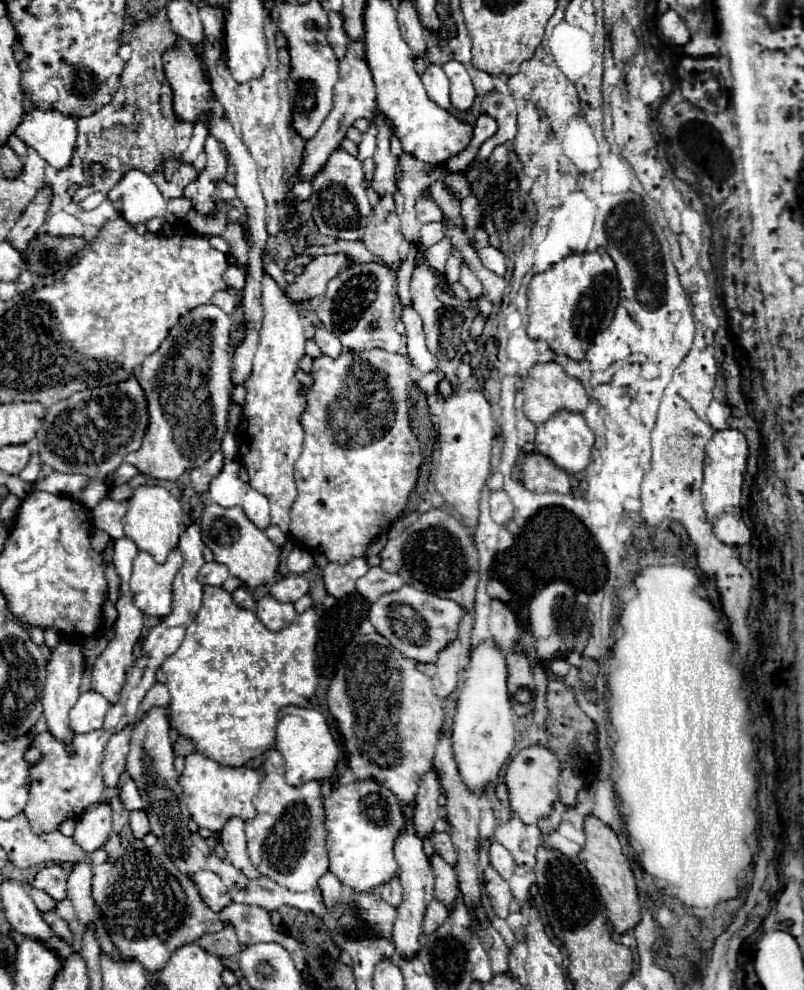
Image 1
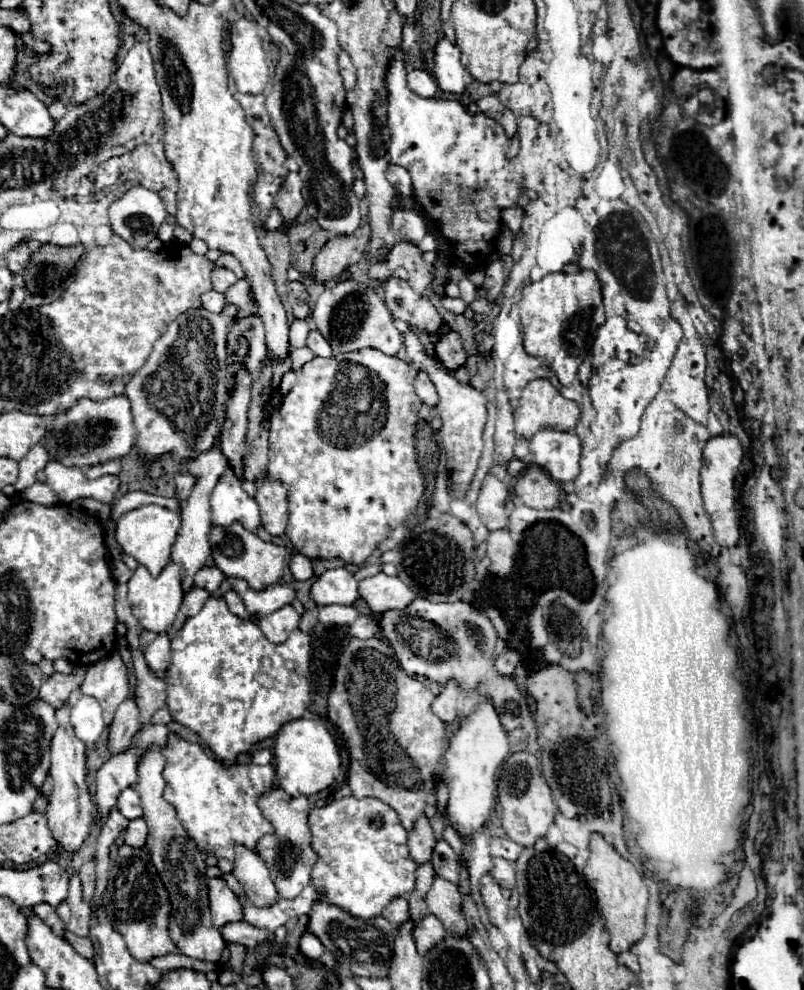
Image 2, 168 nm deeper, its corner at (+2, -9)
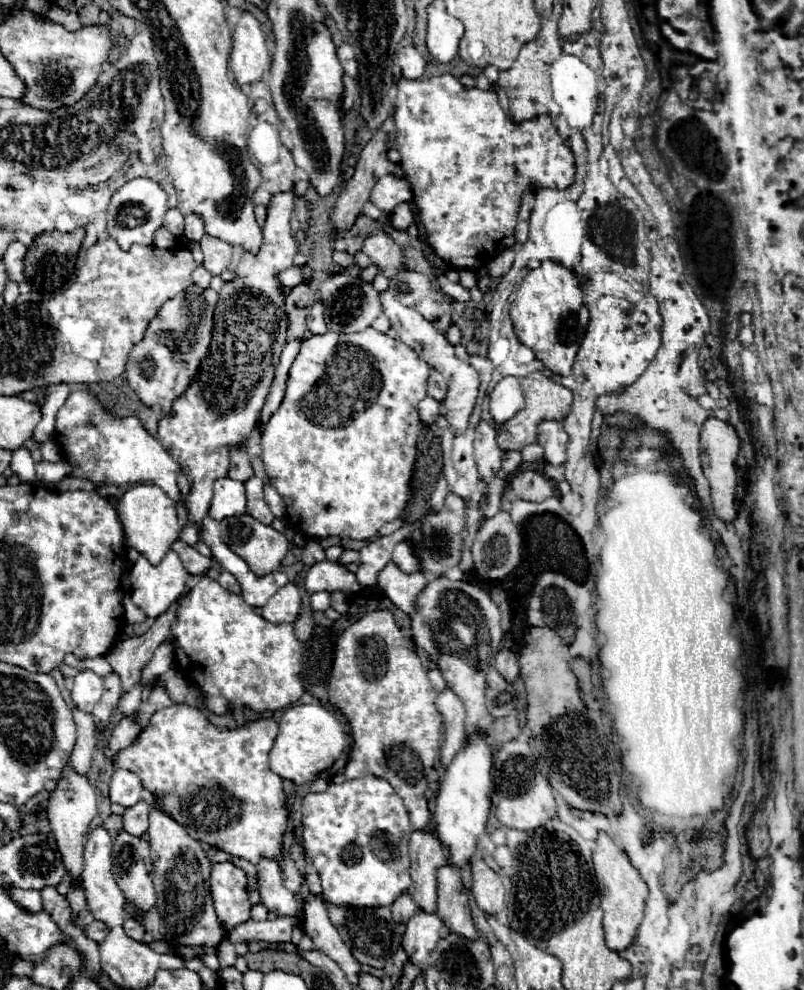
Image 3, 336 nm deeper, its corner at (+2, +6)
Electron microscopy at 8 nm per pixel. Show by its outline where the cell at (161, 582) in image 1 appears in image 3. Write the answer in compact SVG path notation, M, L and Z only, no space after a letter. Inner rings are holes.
M168 551L166 557L162 559L160 565L152 565L146 557L140 557L132 571L130 571L130 583L132 583L132 601L152 619L160 617L162 613L168 611L168 607L178 601L184 591L186 591L186 579L188 579L188 571L184 569L180 557L176 551Z

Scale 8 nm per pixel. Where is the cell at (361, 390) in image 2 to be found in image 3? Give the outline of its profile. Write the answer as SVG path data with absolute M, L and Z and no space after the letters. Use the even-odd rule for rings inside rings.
M366 329L360 333L334 333L328 331L324 335L312 335L310 339L302 341L300 353L292 363L290 377L286 383L286 395L278 411L270 417L262 431L262 461L264 469L268 473L270 485L284 497L286 501L286 515L290 523L294 525L296 533L308 537L308 539L324 539L324 537L340 537L340 539L356 539L356 541L366 541L378 535L378 529L388 523L398 519L410 497L412 497L412 469L416 461L416 439L418 431L422 427L420 415L418 415L418 403L426 397L426 377L428 377L430 367L410 349L406 343L392 339L390 335L378 333L376 329Z

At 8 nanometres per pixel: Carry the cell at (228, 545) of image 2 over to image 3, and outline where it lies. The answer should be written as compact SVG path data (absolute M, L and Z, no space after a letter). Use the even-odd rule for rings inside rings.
M248 513L238 515L238 517L222 519L220 521L220 535L222 535L222 541L234 553L238 553L250 565L250 569L254 569L254 573L258 573L260 577L280 569L280 563L282 563L282 559L284 559L284 555L288 551L288 539L284 537L284 533L272 529L270 525L264 525L264 523L256 521Z

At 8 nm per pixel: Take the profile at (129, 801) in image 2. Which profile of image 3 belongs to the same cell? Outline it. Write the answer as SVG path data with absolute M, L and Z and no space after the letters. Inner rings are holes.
M116 769L110 781L110 799L112 803L120 803L124 807L132 807L138 801L152 799L152 793L140 783L140 779L126 771L126 769Z

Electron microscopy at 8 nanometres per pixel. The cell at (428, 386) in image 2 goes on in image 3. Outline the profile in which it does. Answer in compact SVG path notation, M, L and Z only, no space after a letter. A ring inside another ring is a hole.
M430 371L428 377L428 395L436 401L442 401L446 395L446 379L438 371Z

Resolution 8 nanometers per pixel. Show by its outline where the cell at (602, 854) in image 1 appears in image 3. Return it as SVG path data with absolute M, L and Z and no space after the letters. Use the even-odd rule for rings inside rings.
M604 831L598 833L592 861L594 861L594 871L596 871L596 879L598 879L600 897L602 897L602 909L604 909L606 945L614 951L622 951L632 943L632 939L636 937L638 925L642 923L646 899L648 899L648 887L646 887L640 871L630 863L628 855Z

